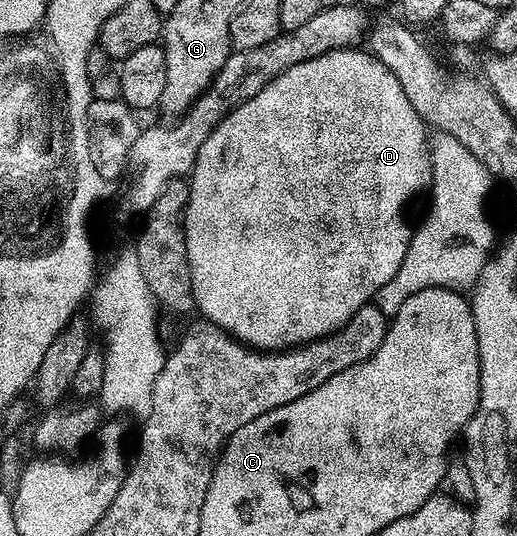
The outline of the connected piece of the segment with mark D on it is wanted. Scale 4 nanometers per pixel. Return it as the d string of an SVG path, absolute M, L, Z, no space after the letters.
M332 49L280 72L280 76L260 88L256 96L241 102L223 117L204 140L189 175L190 199L186 202L184 229L186 262L190 266L197 313L202 313L209 325L220 327L237 341L256 350L285 352L342 329L358 309L367 305L378 295L380 288L396 276L408 252L412 226L406 223L402 206L409 204L413 194L421 190L423 193L432 181L432 150L426 147L428 126L409 102L400 88L400 80L394 78L392 71L373 54L358 49Z

